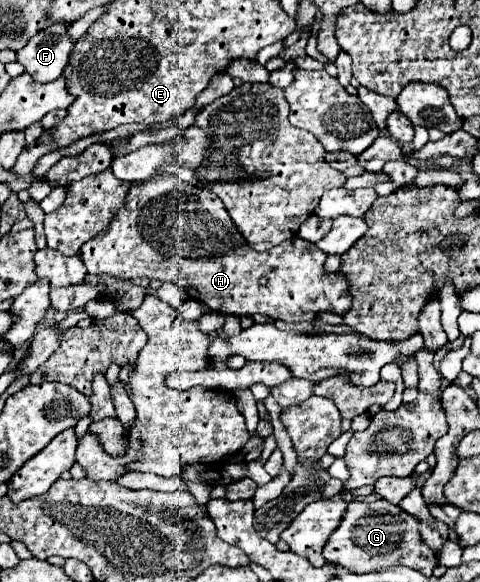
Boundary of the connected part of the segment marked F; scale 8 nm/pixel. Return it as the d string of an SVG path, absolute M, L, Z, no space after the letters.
M54 24L36 34L22 50L16 52L16 62L40 84L62 76L74 42L68 38L68 26Z

